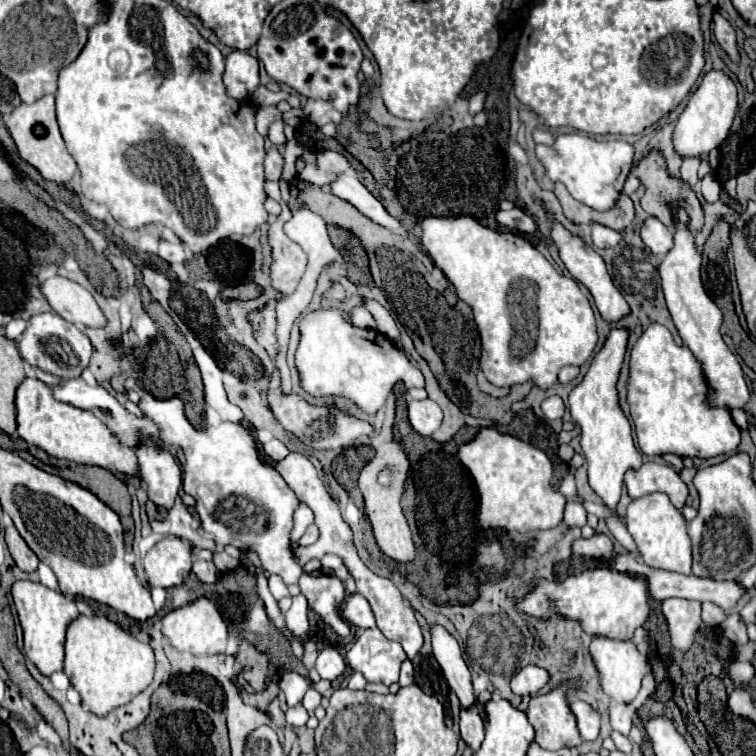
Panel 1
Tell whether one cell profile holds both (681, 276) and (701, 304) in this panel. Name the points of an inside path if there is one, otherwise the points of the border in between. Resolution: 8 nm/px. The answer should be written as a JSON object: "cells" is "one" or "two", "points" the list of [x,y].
{"cells":"one","points":[[689,290]]}

